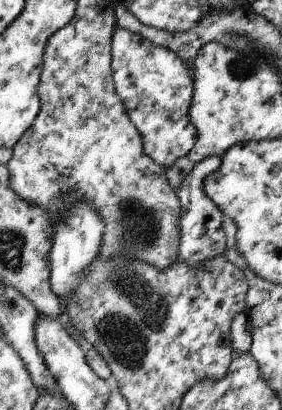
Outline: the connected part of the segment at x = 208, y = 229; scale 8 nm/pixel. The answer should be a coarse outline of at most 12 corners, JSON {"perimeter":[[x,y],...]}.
{"perimeter":[[203,159],[176,191],[182,204],[179,259],[199,269],[225,252],[221,209],[205,179]]}

